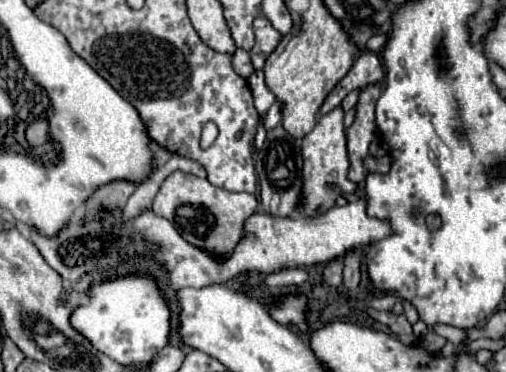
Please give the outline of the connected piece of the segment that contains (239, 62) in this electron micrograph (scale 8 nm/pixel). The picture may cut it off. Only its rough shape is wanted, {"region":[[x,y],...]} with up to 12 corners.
{"region":[[244,49],[232,55],[232,67],[244,79],[254,71]]}

